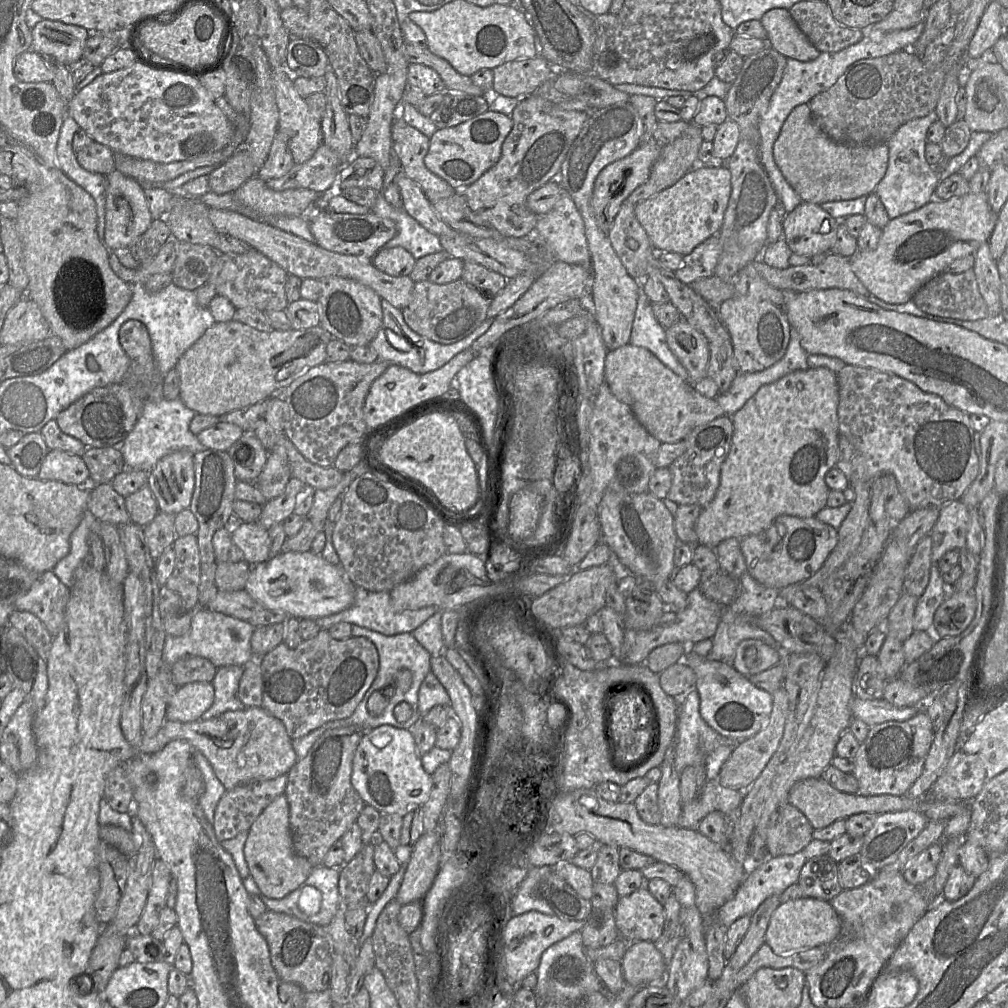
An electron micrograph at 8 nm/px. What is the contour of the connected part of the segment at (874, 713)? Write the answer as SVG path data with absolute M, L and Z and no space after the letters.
M854 697L851 701L852 718L862 720L869 727L888 721L906 721L923 710L923 706L896 707L883 699L862 700Z

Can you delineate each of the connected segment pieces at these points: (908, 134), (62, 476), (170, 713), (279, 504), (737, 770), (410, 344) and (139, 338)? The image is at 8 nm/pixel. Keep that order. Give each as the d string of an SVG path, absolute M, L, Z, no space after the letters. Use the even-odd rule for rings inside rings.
M935 110L924 117L912 119L900 126L886 143L889 154L888 168L874 193L883 203L890 220L915 211L933 200L940 180L934 168L926 161L925 147L927 131L937 120ZM912 167L919 167L920 173L914 173Z
M50 450L47 453L37 477L44 481L91 486L89 471L82 456L62 450Z
M192 682L178 687L170 698L166 711L168 721L188 723L200 720L214 701L211 682Z
M291 477L284 491L263 505L262 512L256 522L267 530L277 523L284 522L294 512L304 489L305 484L301 480Z
M782 686L773 694L773 706L771 714L764 727L753 737L739 742L723 765L719 781L722 785L739 791L746 791L760 776L774 753L777 751L783 737L788 710L788 697Z
M382 299L381 306L383 311L382 326L369 345L377 352L379 361L405 367L417 374L435 371L448 363L458 353L469 349L472 343L488 330L492 322L492 319L487 318L467 337L452 344L441 344L413 331L405 322L402 311L387 300Z
M137 320L126 321L119 330L119 342L130 359L129 367L118 383L97 387L72 403L56 417L58 427L65 434L81 441L86 447L106 447L121 444L134 428L143 408L144 401L157 385L163 385L165 376L160 373L154 359L151 339L143 323Z

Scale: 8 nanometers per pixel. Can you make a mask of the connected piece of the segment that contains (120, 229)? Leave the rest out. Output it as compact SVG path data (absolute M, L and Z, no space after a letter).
M116 169L105 177L107 189L104 243L106 247L112 250L128 248L149 228L153 220L144 189L135 179L125 176Z

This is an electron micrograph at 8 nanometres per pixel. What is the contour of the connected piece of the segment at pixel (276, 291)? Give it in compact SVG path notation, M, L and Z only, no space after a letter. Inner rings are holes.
M255 249L244 254L219 255L208 278L217 295L226 297L235 309L256 308L260 311L285 311L289 305L285 285L288 273Z

